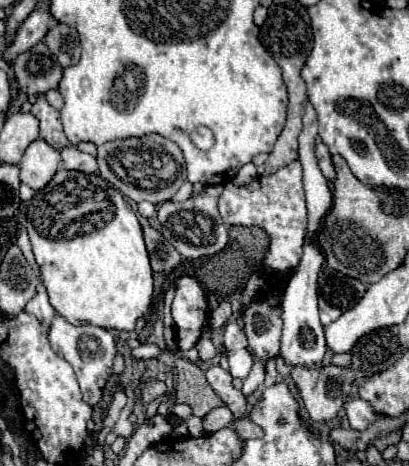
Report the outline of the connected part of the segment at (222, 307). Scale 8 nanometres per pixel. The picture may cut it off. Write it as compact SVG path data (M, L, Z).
M227 301L219 303L219 307L211 311L211 323L209 323L211 329L221 329L229 321L229 317L231 317L231 305Z

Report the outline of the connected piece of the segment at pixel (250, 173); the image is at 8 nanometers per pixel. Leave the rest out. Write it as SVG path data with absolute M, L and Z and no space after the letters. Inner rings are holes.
M247 163L247 165L243 165L243 167L239 169L239 173L235 175L233 183L237 183L237 185L247 185L247 183L251 183L255 177L257 177L255 165L253 165L253 163Z

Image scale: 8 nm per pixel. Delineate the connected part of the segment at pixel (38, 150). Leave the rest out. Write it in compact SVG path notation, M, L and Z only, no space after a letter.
M43 139L33 141L21 161L21 183L29 185L33 191L43 189L51 177L57 173L61 155Z

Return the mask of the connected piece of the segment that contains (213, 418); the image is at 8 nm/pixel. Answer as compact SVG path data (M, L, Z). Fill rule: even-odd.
M219 407L219 409L213 409L213 411L209 413L209 417L205 419L205 429L203 429L203 433L205 433L205 435L211 435L211 433L223 429L223 427L229 427L229 425L231 425L231 419L233 419L233 415L231 415L229 409L223 409L223 411L221 411L221 407Z

